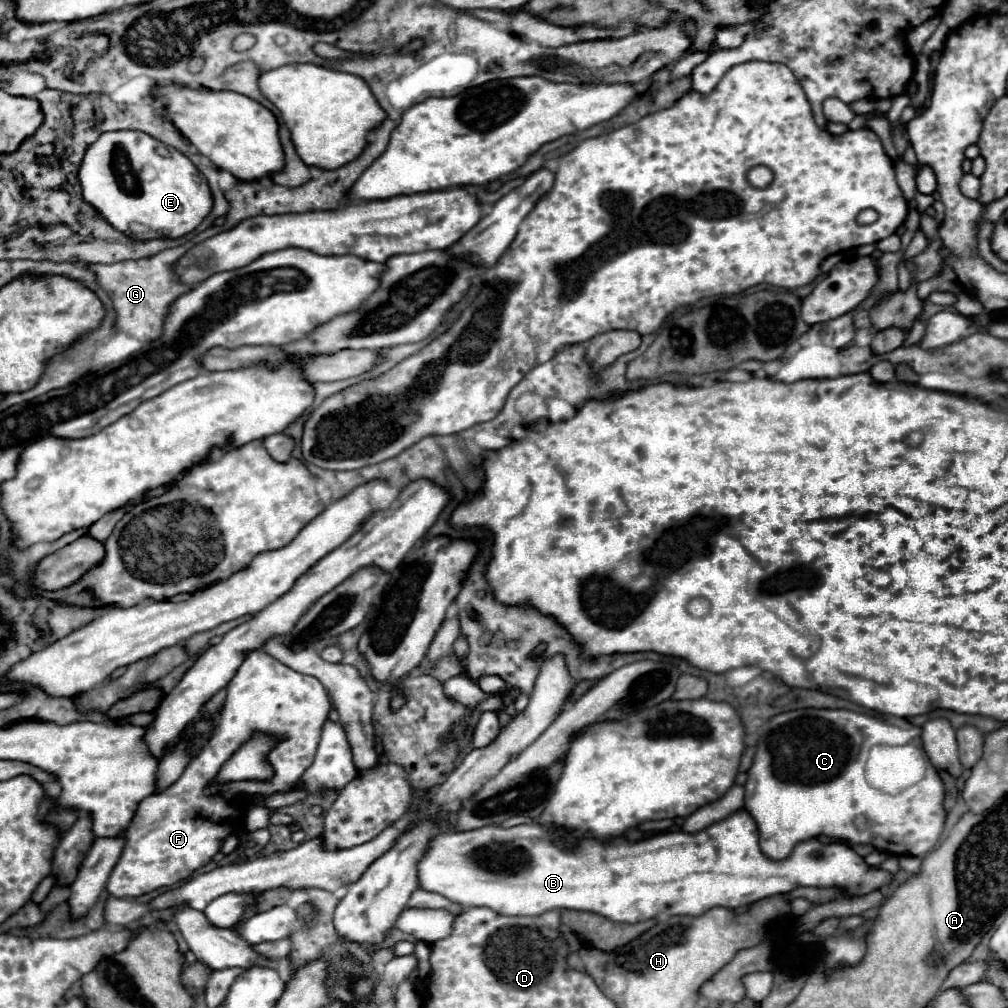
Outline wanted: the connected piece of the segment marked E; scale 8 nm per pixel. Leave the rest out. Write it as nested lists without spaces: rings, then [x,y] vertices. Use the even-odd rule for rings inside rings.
[[[103,132],[89,144],[77,174],[83,200],[115,230],[121,230],[139,242],[153,238],[181,238],[193,232],[213,206],[207,180],[193,162],[173,146],[165,146],[169,156],[161,156],[157,152],[159,146],[163,144],[145,132]]]

